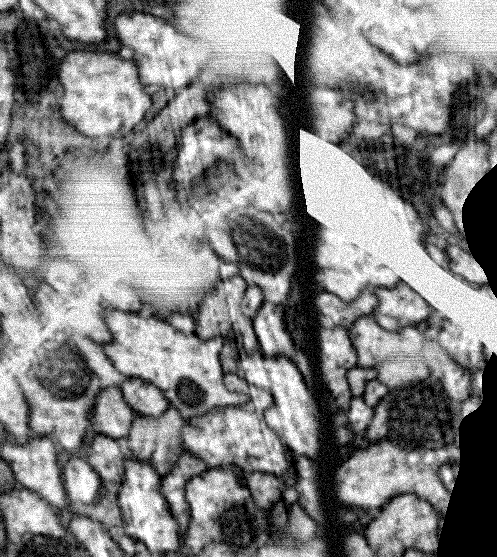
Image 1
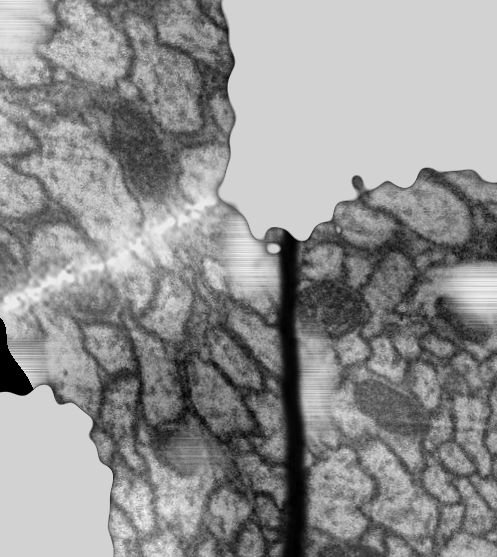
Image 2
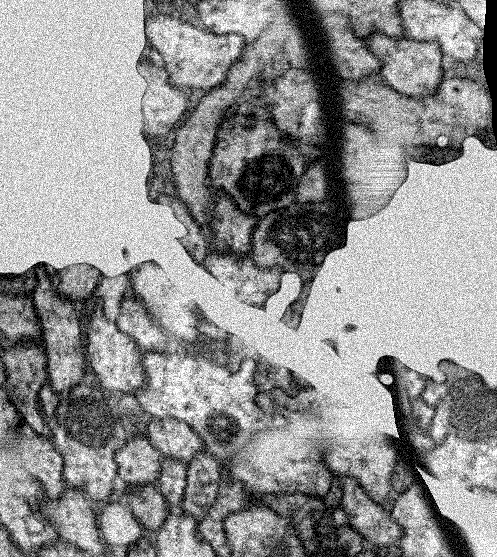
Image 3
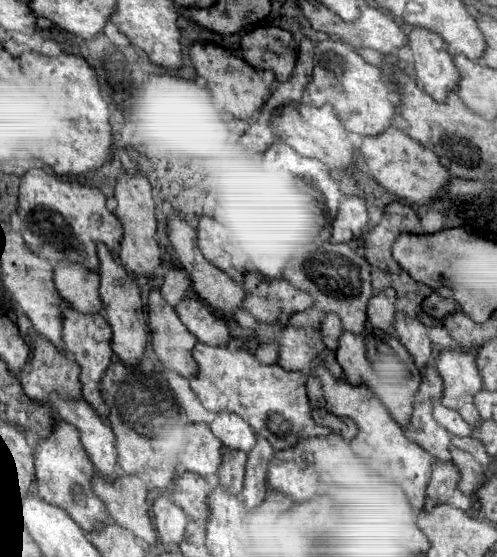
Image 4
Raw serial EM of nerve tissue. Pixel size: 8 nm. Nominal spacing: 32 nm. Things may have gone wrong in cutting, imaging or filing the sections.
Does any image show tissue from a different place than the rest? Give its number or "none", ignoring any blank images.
none

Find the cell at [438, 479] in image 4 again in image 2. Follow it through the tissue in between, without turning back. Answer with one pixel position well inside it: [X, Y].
[451, 517]

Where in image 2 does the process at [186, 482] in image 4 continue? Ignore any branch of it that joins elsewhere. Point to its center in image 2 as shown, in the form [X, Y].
[251, 546]

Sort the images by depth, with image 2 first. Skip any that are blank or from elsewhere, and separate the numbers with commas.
2, 3, 1, 4

